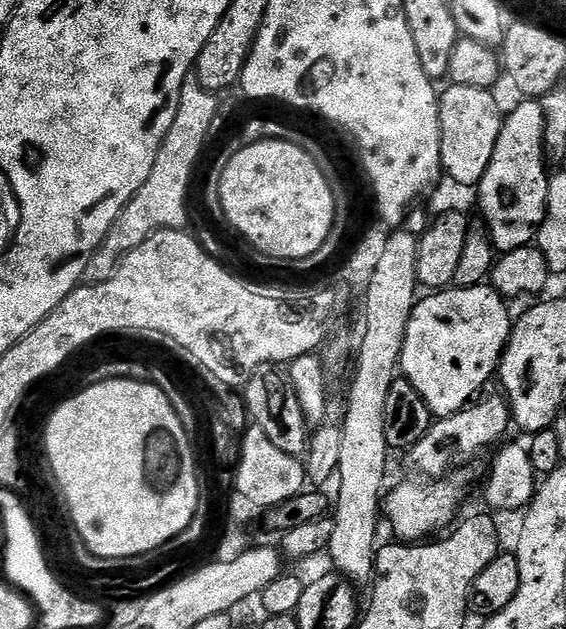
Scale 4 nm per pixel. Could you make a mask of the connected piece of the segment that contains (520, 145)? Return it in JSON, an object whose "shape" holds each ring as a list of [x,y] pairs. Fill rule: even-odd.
{"shape":[[[525,98],[504,115],[499,140],[495,140],[495,156],[491,156],[491,164],[475,188],[485,217],[483,226],[494,251],[506,254],[534,241],[535,232],[544,222],[549,177],[543,144],[543,108],[538,99]]]}

